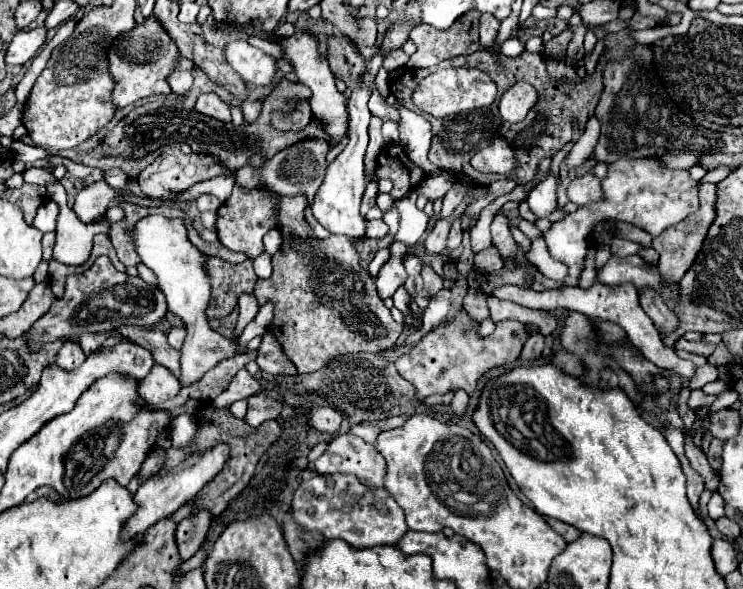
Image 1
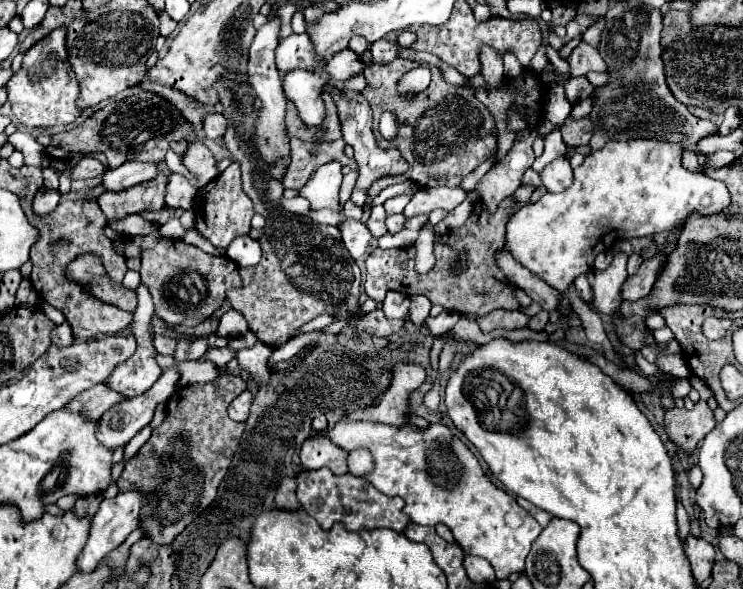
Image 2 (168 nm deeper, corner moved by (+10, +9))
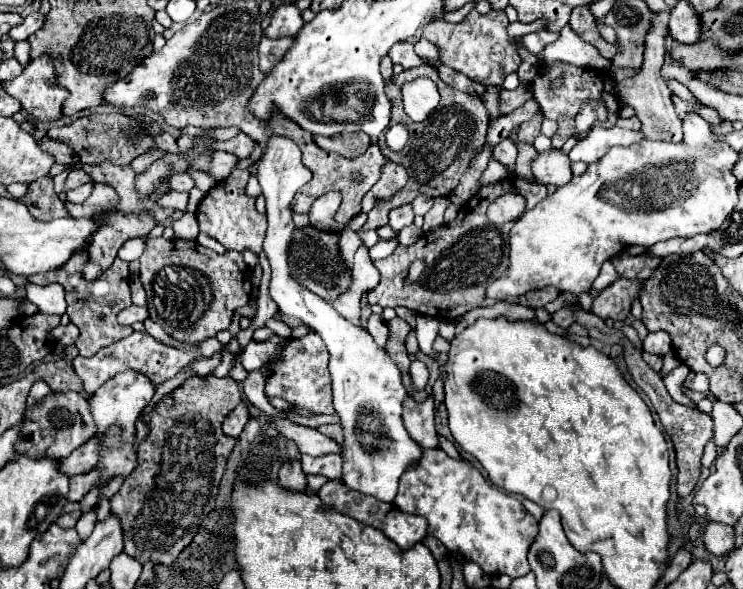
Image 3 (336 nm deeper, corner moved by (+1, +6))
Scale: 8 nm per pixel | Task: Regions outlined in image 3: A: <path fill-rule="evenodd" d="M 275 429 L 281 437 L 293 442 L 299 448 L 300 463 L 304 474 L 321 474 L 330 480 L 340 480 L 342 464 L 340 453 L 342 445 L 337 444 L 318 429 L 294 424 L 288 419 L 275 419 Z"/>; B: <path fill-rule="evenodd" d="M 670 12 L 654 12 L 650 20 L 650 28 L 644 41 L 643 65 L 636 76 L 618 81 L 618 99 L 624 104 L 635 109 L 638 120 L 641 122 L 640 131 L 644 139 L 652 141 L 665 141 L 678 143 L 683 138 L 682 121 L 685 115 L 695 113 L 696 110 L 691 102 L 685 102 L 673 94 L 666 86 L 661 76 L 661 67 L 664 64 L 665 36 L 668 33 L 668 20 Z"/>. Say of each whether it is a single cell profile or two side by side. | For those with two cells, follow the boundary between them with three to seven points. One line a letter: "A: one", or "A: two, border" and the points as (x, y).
A: two, border (339, 453), (330, 452), (322, 455), (303, 453), (301, 455)
B: two, border (672, 93), (670, 95), (672, 106), (676, 115), (682, 120)

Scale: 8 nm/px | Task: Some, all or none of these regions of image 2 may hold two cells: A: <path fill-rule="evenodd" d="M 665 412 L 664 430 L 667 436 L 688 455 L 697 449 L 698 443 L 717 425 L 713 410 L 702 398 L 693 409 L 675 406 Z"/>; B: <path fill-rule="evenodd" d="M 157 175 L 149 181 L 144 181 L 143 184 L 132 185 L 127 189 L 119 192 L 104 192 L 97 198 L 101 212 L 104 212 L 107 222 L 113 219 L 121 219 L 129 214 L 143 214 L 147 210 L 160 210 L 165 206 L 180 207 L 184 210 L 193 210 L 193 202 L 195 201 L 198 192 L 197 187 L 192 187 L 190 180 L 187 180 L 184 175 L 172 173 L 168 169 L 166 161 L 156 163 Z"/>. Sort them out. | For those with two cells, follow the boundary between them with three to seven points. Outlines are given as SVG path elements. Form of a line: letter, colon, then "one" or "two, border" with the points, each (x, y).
A: one
B: two, border (173, 173), (168, 178), (165, 186), (165, 205)

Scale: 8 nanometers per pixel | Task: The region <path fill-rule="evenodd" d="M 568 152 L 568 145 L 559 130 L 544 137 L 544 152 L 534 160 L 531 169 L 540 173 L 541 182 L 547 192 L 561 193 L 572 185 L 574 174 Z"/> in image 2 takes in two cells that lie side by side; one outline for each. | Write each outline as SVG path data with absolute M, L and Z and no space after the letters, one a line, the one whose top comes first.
M555 130L544 137L544 152L542 156L534 160L531 169L540 173L546 166L558 160L558 158L568 157L568 152L568 145L565 144L561 132Z
M569 157L558 158L540 172L540 178L547 192L561 193L570 187L574 181L573 168Z

